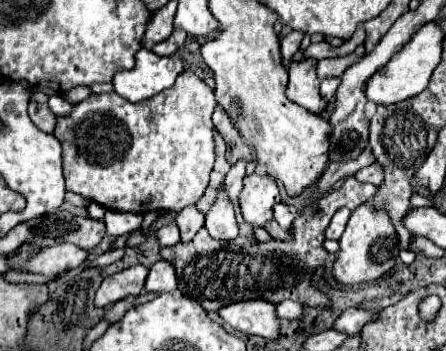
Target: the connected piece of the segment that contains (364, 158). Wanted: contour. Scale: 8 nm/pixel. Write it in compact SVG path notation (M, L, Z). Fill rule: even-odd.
M362 150L358 158L354 160L338 160L338 162L330 162L330 166L326 168L326 172L322 174L322 178L316 182L318 188L322 192L330 190L334 182L338 182L340 178L348 178L348 176L354 176L358 170L362 170L364 166L370 166L372 162L376 162L376 158L372 156L372 152L366 152Z

